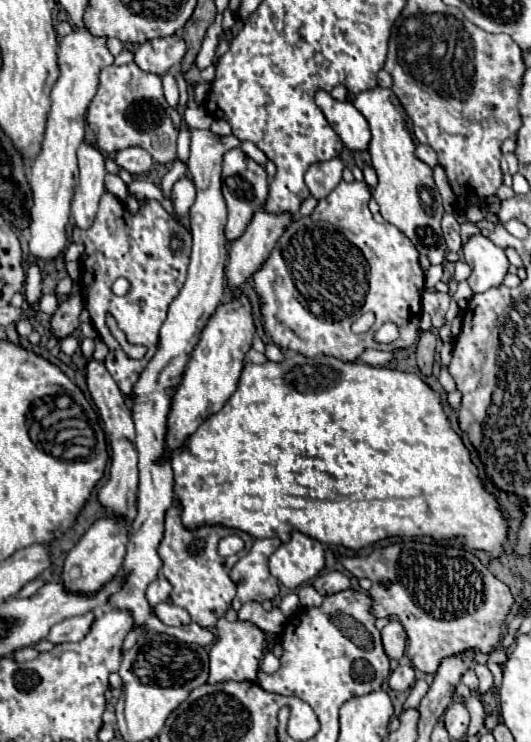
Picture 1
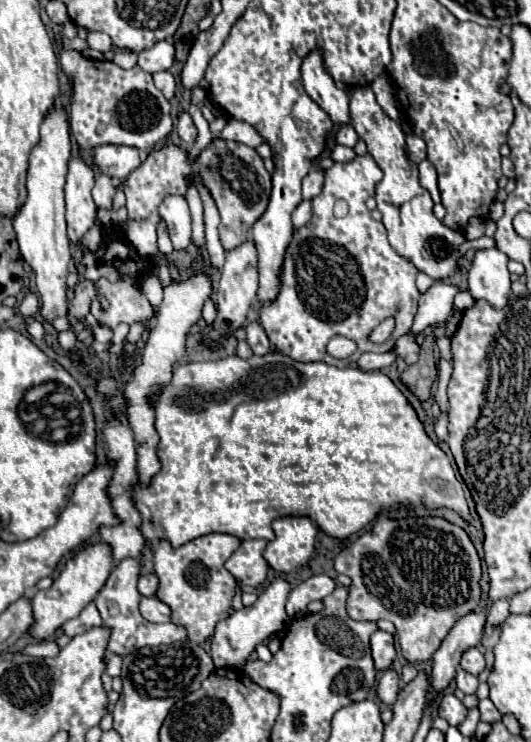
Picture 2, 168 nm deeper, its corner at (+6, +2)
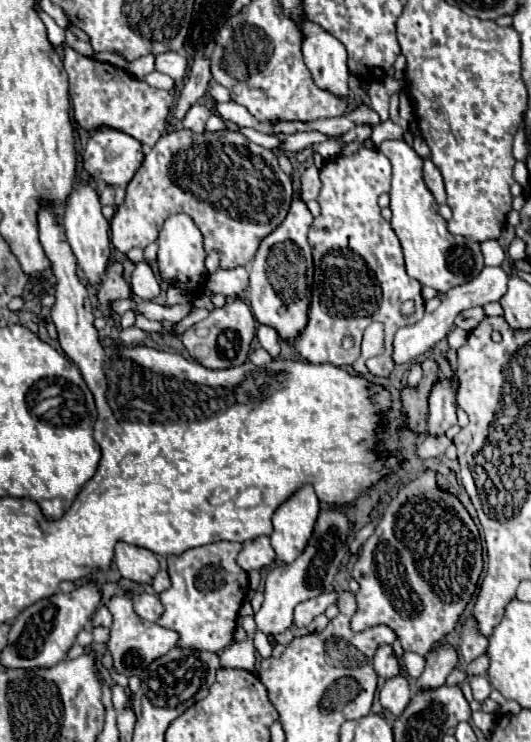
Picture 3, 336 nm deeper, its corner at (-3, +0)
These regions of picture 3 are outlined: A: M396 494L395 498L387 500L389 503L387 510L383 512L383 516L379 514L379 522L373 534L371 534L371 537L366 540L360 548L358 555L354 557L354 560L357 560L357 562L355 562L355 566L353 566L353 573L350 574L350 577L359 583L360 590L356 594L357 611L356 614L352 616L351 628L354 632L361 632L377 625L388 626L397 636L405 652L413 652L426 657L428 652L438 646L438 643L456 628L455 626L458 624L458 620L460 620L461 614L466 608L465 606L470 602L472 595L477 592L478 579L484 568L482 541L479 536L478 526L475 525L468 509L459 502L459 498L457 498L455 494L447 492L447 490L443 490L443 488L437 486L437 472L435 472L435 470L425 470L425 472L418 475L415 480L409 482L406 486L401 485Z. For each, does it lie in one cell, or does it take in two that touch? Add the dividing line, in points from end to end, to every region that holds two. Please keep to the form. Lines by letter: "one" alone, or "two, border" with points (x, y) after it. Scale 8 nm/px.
A: one

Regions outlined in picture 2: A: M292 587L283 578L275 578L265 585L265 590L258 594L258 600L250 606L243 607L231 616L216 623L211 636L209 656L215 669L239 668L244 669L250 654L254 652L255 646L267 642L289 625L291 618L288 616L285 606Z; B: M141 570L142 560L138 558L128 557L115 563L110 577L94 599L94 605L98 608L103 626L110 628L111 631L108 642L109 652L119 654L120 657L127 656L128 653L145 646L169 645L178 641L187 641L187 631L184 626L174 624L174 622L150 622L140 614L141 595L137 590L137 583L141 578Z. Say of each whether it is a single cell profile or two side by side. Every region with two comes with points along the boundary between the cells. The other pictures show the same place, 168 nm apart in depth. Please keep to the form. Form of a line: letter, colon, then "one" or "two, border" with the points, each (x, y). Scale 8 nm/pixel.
A: one
B: one

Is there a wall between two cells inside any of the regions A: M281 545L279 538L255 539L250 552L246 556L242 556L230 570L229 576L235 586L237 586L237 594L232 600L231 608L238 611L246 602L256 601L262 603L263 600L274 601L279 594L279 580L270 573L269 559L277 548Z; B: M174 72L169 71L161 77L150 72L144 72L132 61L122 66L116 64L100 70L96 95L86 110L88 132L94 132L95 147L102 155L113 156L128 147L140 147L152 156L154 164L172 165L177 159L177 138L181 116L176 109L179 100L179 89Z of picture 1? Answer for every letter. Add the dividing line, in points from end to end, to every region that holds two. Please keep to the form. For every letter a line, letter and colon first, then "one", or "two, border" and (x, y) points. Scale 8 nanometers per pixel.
A: one
B: two, border (162, 77), (163, 96), (175, 108)

